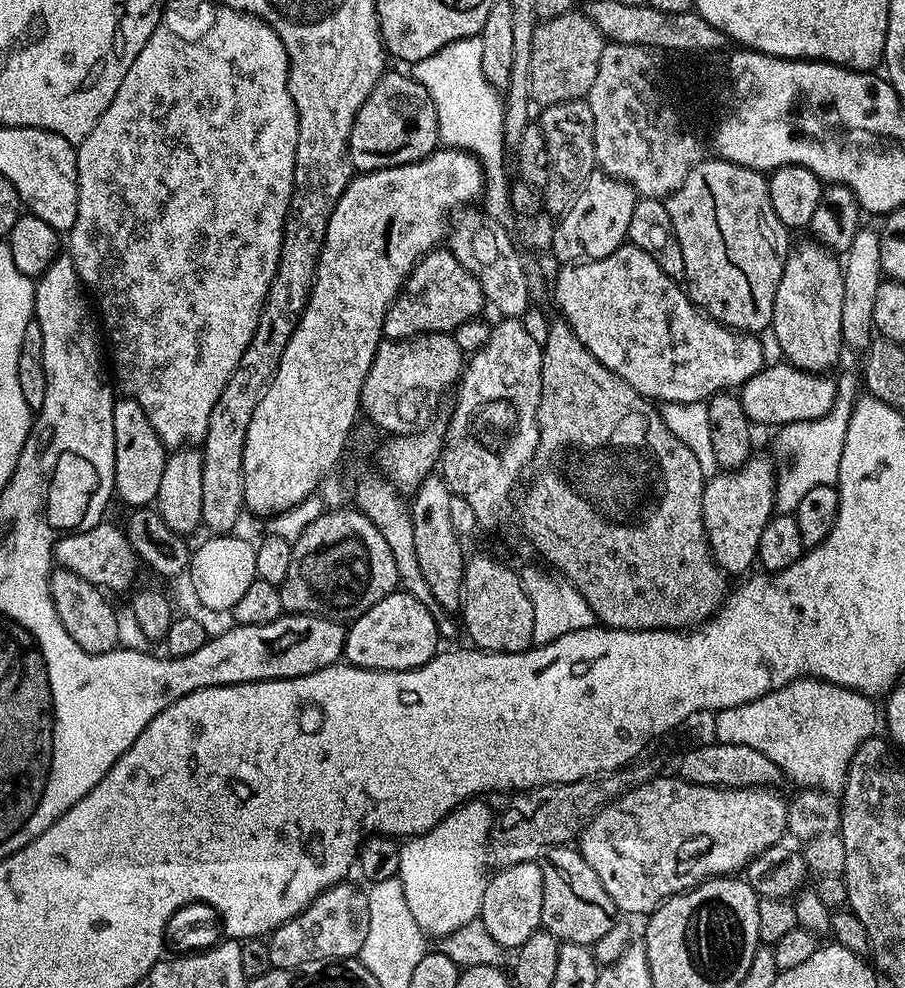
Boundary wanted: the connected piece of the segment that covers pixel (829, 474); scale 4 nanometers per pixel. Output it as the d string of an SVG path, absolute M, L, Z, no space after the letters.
M844 372L836 380L836 399L832 401L832 409L813 420L795 420L793 424L785 424L776 436L776 448L788 459L780 480L775 481L775 511L780 514L795 513L798 502L814 486L835 485L838 478L838 466L842 462L842 446L846 442L846 426L850 426L850 414L854 397L857 395L858 380L850 373Z

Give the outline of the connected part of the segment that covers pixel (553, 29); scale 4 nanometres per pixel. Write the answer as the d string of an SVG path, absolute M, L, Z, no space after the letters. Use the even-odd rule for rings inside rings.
M573 10L537 23L530 51L531 99L537 105L547 106L587 97L590 86L594 86L605 43L604 35L583 11Z

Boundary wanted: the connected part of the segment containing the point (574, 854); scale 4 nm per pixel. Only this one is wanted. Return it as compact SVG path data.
M572 846L547 848L538 861L542 870L543 931L565 944L593 945L617 923L618 909L606 894L598 874L584 861L584 855Z

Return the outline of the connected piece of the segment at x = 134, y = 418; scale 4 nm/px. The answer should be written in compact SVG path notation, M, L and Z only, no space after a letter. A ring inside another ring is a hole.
M120 398L114 406L114 489L129 509L135 510L151 505L158 494L158 485L162 482L162 470L166 466L168 456L164 444L158 438L154 426L150 426L150 418L131 398Z

